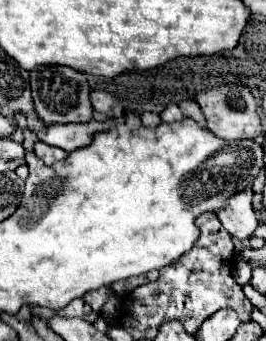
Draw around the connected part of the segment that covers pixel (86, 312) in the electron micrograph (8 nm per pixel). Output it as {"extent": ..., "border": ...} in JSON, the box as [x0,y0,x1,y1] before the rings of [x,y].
{"extent":[57,299,97,323],"border":[[[83,299],[71,301],[67,307],[59,309],[57,315],[63,315],[63,317],[81,317],[81,319],[85,319],[89,323],[93,323],[97,319],[97,313],[93,313],[93,309]]]}

